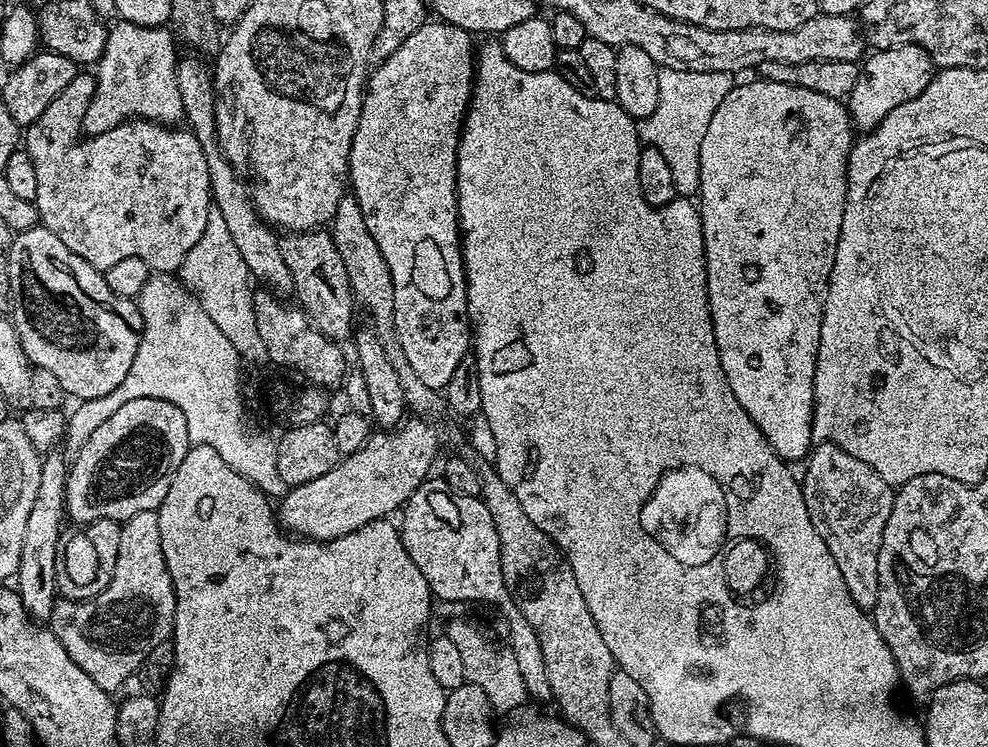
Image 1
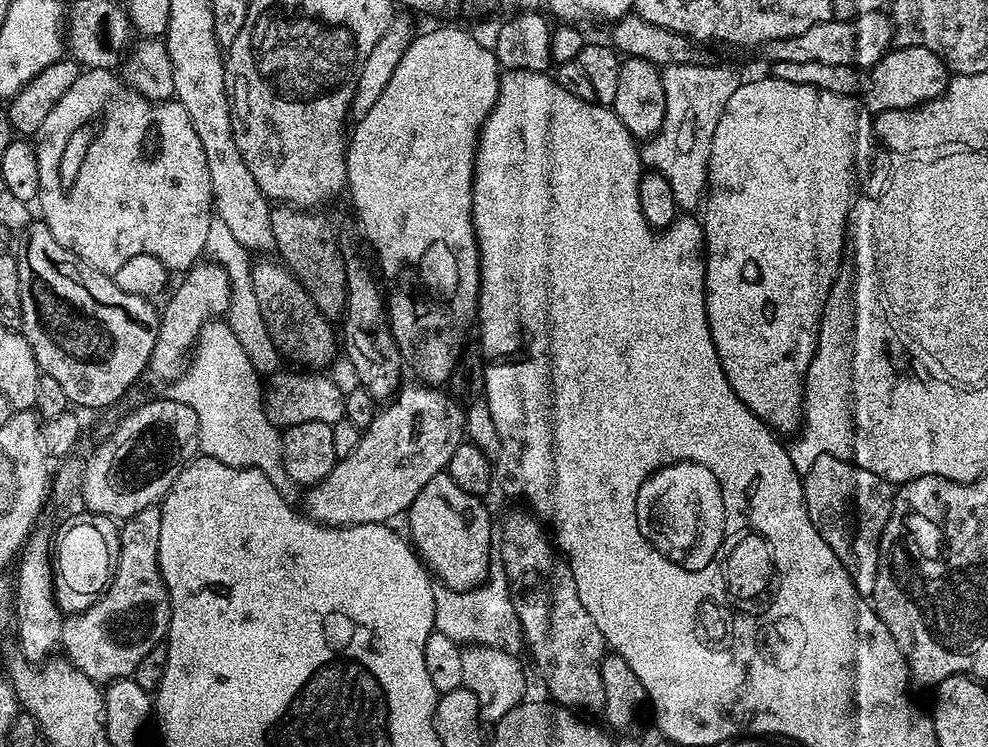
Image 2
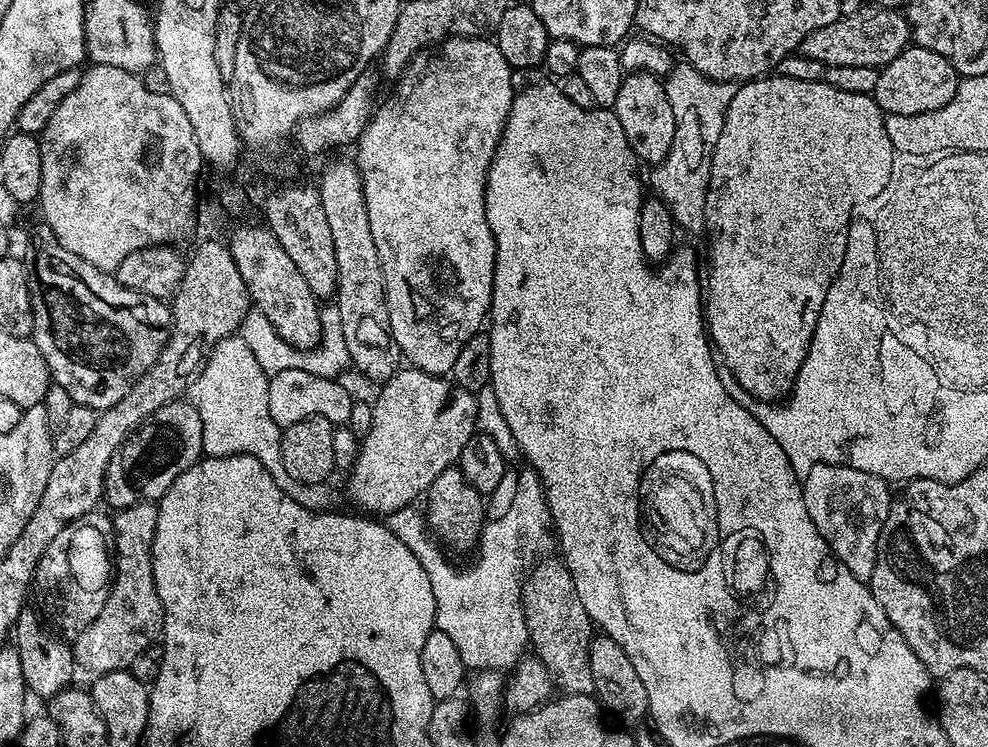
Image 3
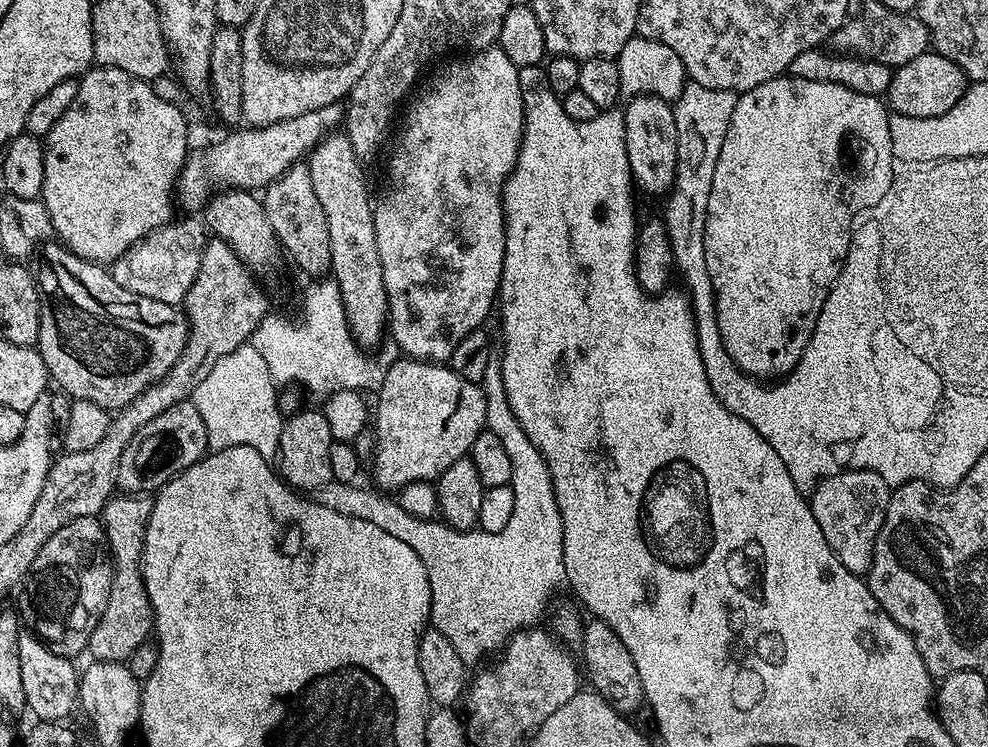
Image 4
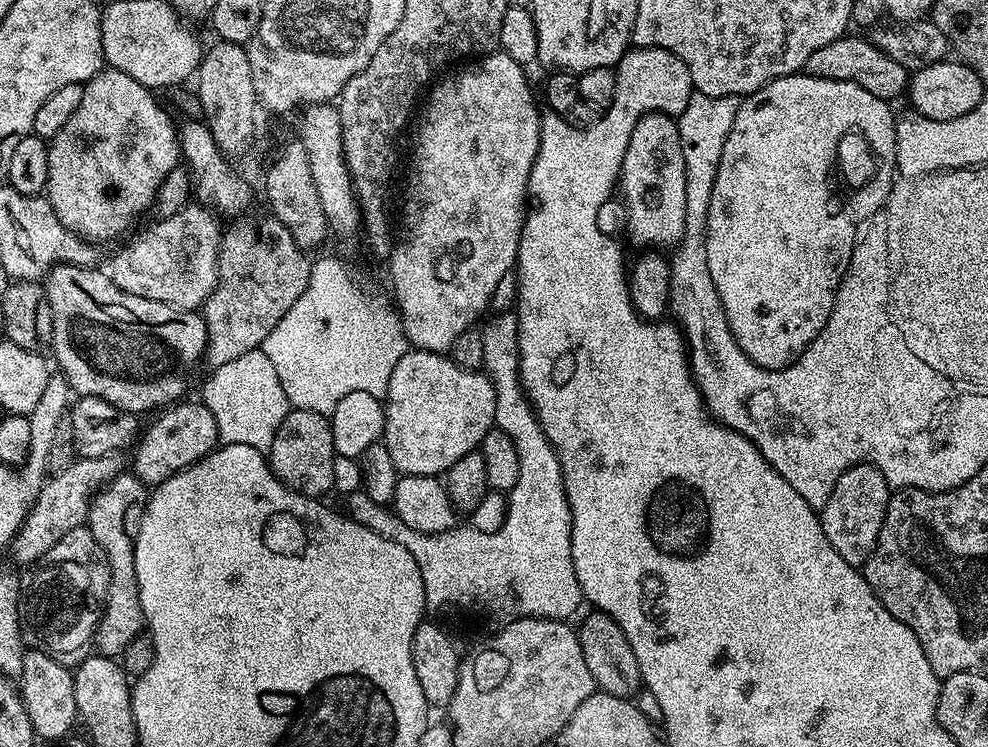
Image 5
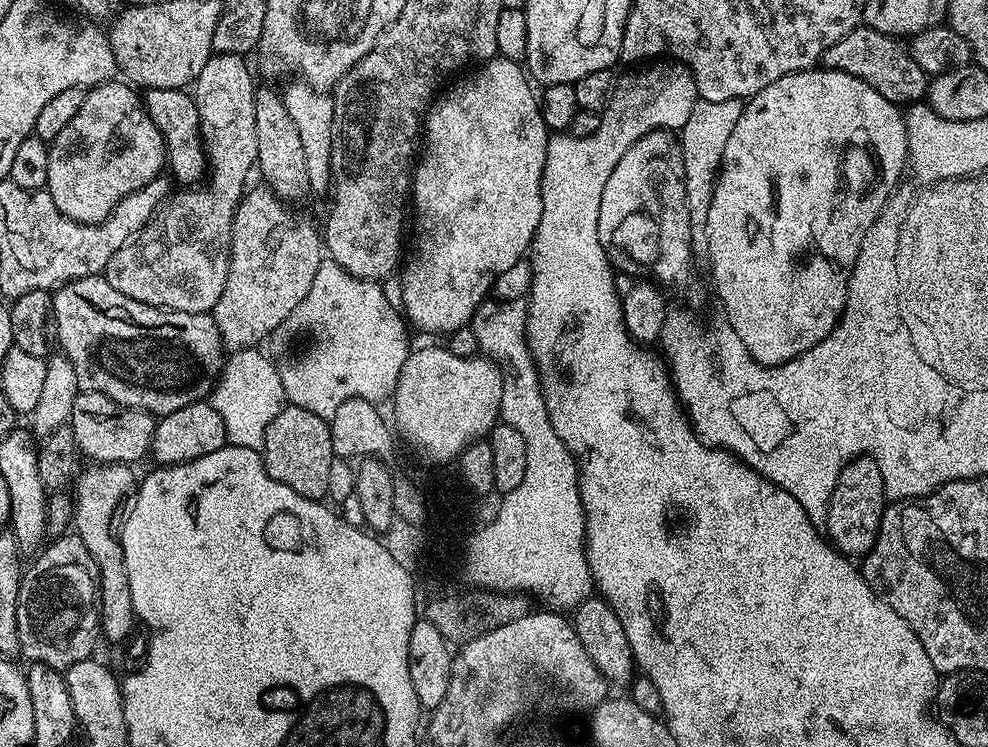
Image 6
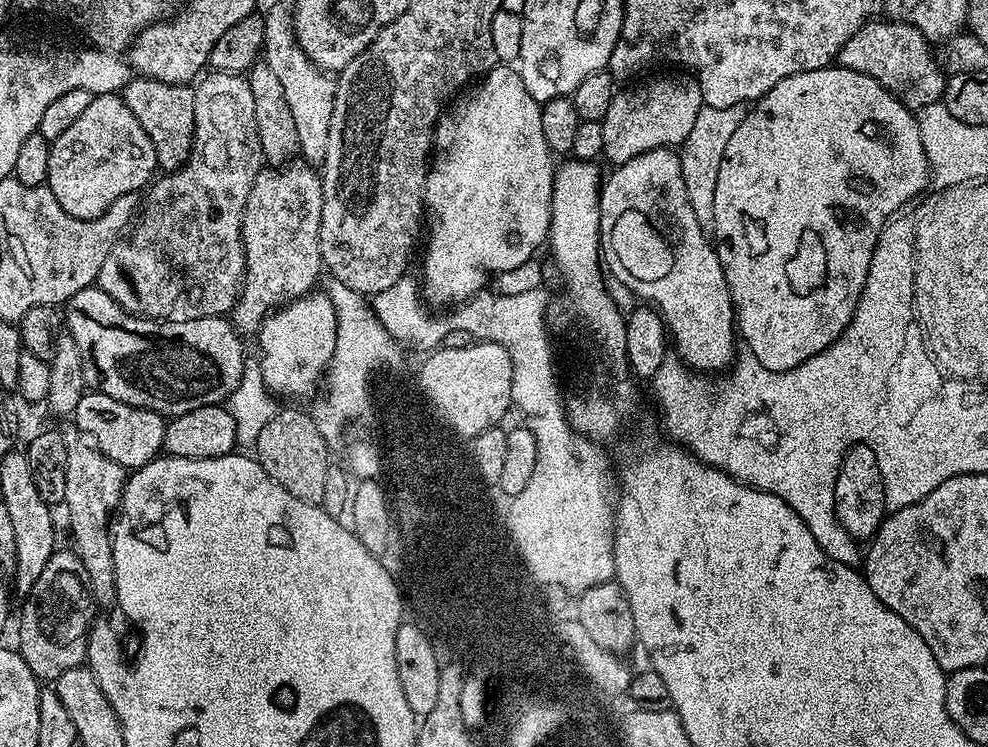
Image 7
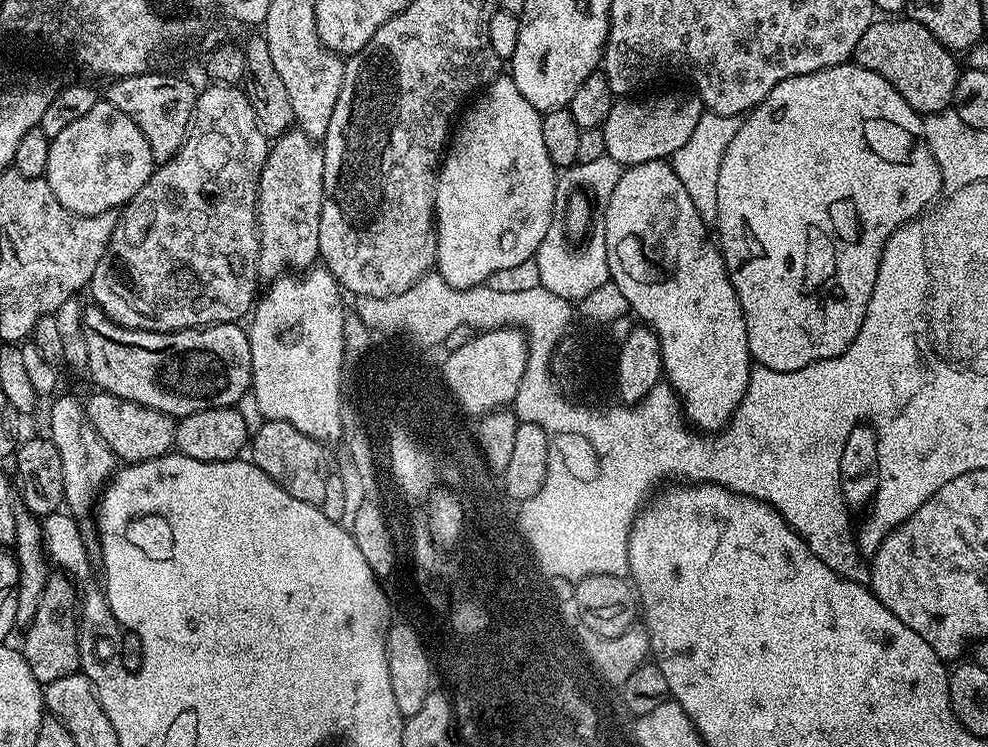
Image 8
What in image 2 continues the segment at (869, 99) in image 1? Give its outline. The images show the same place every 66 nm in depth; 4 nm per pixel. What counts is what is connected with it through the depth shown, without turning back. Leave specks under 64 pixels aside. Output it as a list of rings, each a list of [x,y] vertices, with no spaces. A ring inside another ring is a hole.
[[[922,46],[909,48],[893,47],[870,69],[866,80],[868,100],[866,107],[869,113],[879,114],[890,110],[917,108],[927,100],[938,98],[946,90],[950,79],[950,69],[944,65],[944,60],[938,54],[926,50]]]

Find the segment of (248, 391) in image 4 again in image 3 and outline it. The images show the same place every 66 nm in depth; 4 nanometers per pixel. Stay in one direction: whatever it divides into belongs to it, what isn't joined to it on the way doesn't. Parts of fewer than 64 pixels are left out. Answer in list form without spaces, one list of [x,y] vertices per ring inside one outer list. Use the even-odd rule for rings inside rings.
[[[237,334],[223,336],[207,356],[204,367],[200,369],[200,377],[192,383],[190,402],[198,410],[198,418],[202,418],[202,442],[204,456],[253,456],[270,470],[274,482],[282,486],[298,506],[306,506],[311,512],[326,512],[333,507],[332,492],[327,483],[307,484],[298,482],[286,474],[286,466],[282,462],[282,450],[279,439],[268,440],[268,432],[276,428],[270,418],[267,386],[269,377],[258,366],[253,352],[246,347],[246,342]]]

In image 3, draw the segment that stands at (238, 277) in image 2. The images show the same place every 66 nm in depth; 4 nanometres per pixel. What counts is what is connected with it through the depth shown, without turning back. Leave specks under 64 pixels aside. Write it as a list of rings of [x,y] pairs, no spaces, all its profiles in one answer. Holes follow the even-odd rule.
[[[324,306],[320,309],[320,343],[315,348],[305,350],[290,346],[277,334],[274,326],[270,326],[270,318],[255,310],[250,310],[246,314],[238,334],[244,339],[246,347],[253,352],[258,366],[262,366],[268,377],[279,374],[282,370],[304,370],[310,374],[336,378],[350,364],[349,352],[342,336],[341,315],[335,306]]]

